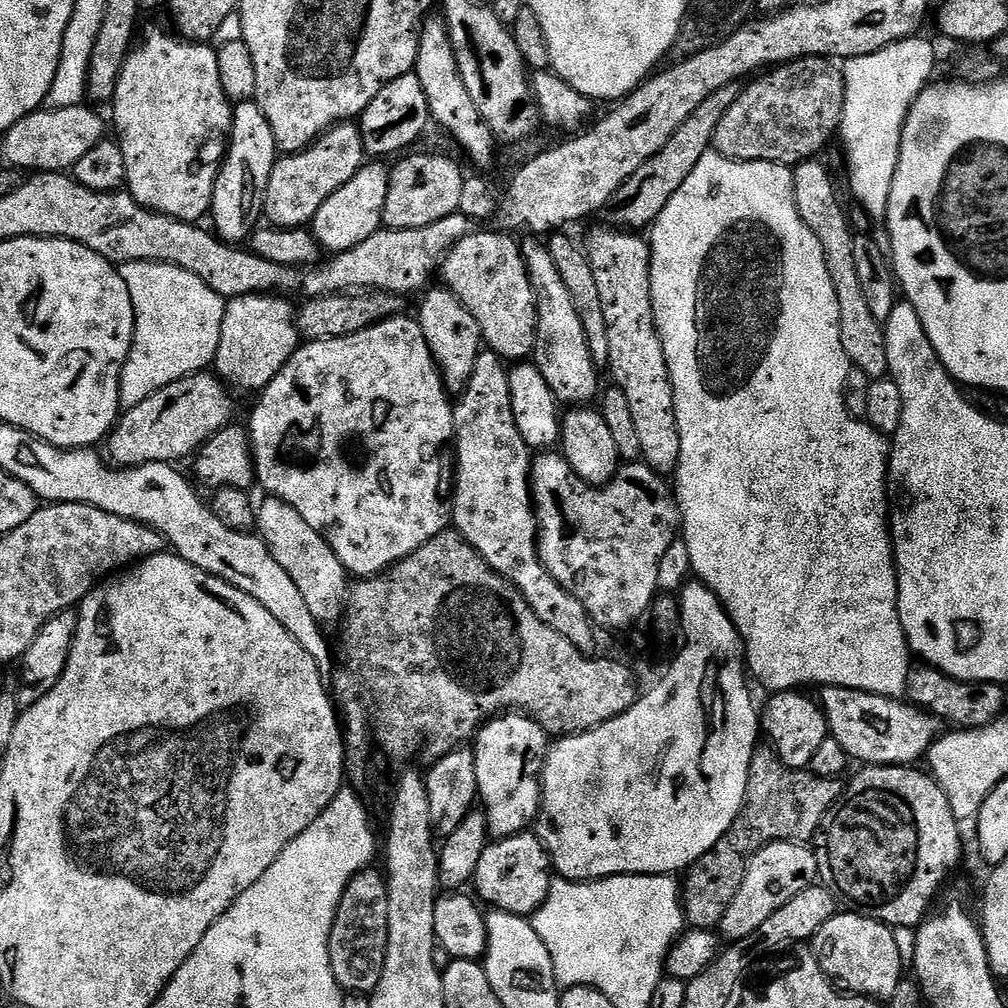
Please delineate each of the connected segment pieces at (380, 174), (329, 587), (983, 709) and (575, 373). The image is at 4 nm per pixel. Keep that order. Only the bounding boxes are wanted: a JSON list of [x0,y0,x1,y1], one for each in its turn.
[[310,162,389,254],[256,496,350,626],[906,662,1005,730],[522,238,598,406]]

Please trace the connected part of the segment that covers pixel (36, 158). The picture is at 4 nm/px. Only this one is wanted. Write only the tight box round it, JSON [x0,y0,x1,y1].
[3,104,105,173]

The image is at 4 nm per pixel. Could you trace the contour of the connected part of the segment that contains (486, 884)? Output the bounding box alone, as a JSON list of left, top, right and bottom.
[474,831,553,918]

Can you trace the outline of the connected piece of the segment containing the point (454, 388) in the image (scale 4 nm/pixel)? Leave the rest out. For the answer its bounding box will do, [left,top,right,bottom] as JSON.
[418,288,482,394]

